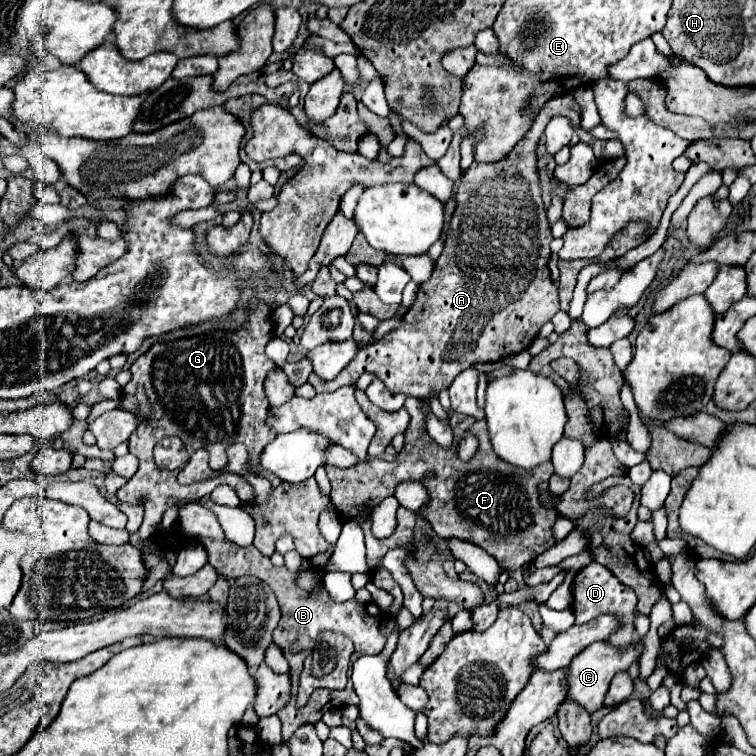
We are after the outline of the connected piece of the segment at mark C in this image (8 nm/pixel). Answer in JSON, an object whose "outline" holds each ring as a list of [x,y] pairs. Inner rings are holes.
{"outline":[[[604,642],[590,644],[566,668],[566,686],[568,686],[566,688],[566,700],[574,700],[588,714],[598,712],[602,708],[602,700],[604,700],[604,696],[606,696],[606,692],[610,688],[612,676],[618,670],[628,670],[630,664],[640,658],[640,654],[642,654],[642,646],[634,646],[634,644],[626,652],[618,652],[616,648],[612,648],[610,644],[604,644]]]}

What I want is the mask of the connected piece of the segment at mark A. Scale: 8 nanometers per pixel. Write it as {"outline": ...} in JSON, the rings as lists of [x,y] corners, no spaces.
{"outline":[[[572,94],[550,100],[546,108],[538,112],[528,136],[516,146],[516,152],[512,152],[508,160],[500,160],[496,164],[472,164],[464,172],[462,182],[454,194],[456,210],[446,232],[444,250],[436,260],[430,280],[420,284],[416,300],[404,314],[402,324],[388,332],[384,340],[364,346],[358,352],[356,360],[352,360],[352,364],[348,364],[348,368],[344,368],[344,372],[340,372],[334,380],[326,382],[316,372],[312,372],[308,382],[316,388],[316,392],[332,392],[340,386],[354,384],[362,372],[370,372],[380,378],[390,392],[402,392],[406,396],[426,400],[430,390],[440,392],[442,388],[448,388],[456,378],[456,372],[466,370],[474,362],[498,360],[510,354],[518,354],[530,346],[530,342],[538,336],[542,324],[546,324],[560,310],[558,290],[552,284],[548,270],[552,232],[542,202],[536,166],[538,142],[544,134],[546,124],[554,116],[566,116],[574,126],[580,122],[580,106],[572,100]]]}

